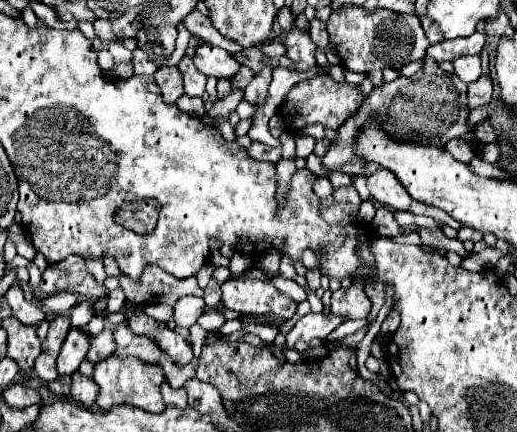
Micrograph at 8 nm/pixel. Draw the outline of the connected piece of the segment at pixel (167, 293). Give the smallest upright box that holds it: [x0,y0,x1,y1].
[119,265,203,305]

